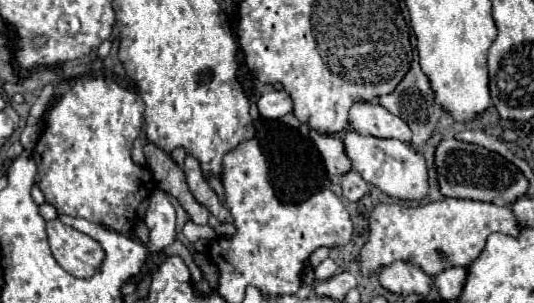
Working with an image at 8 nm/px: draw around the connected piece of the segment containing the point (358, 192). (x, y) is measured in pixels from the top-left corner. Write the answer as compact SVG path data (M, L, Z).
M355 170L341 176L341 186L343 186L343 196L351 202L357 202L359 198L363 198L369 192L369 184Z

